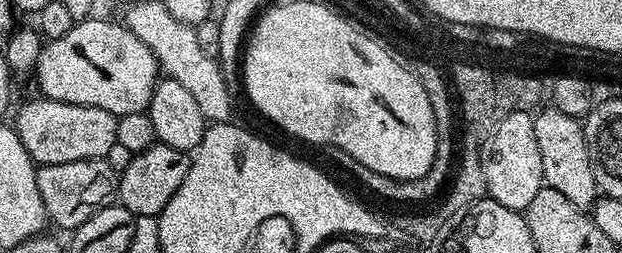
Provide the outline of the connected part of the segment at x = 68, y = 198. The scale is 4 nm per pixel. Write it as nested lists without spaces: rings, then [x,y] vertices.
[[[105,158],[41,165],[36,171],[36,186],[40,186],[40,198],[44,198],[44,210],[49,223],[73,230],[80,226],[80,222],[88,222],[96,210],[115,203],[118,177],[119,173],[108,166]]]

